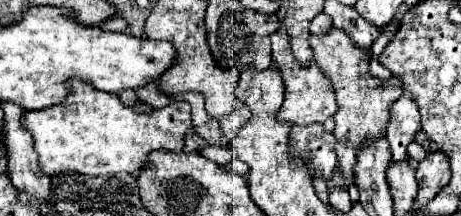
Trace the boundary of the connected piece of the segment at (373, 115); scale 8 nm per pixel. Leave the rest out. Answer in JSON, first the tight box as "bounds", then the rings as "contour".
{"bounds":[310,28,402,180],"contour":[[[330,28],[324,36],[310,36],[310,48],[314,52],[314,60],[318,62],[320,70],[326,72],[336,90],[336,100],[338,100],[338,112],[334,114],[336,128],[336,154],[338,154],[338,164],[342,170],[342,176],[346,180],[354,180],[352,168],[356,164],[356,150],[366,138],[382,136],[386,132],[388,124],[388,110],[390,104],[402,94],[402,80],[396,80],[394,76],[388,80],[380,80],[370,74],[370,60],[372,60],[372,50],[362,52],[362,48],[354,48],[354,40],[346,36],[346,32],[338,28]]]}

